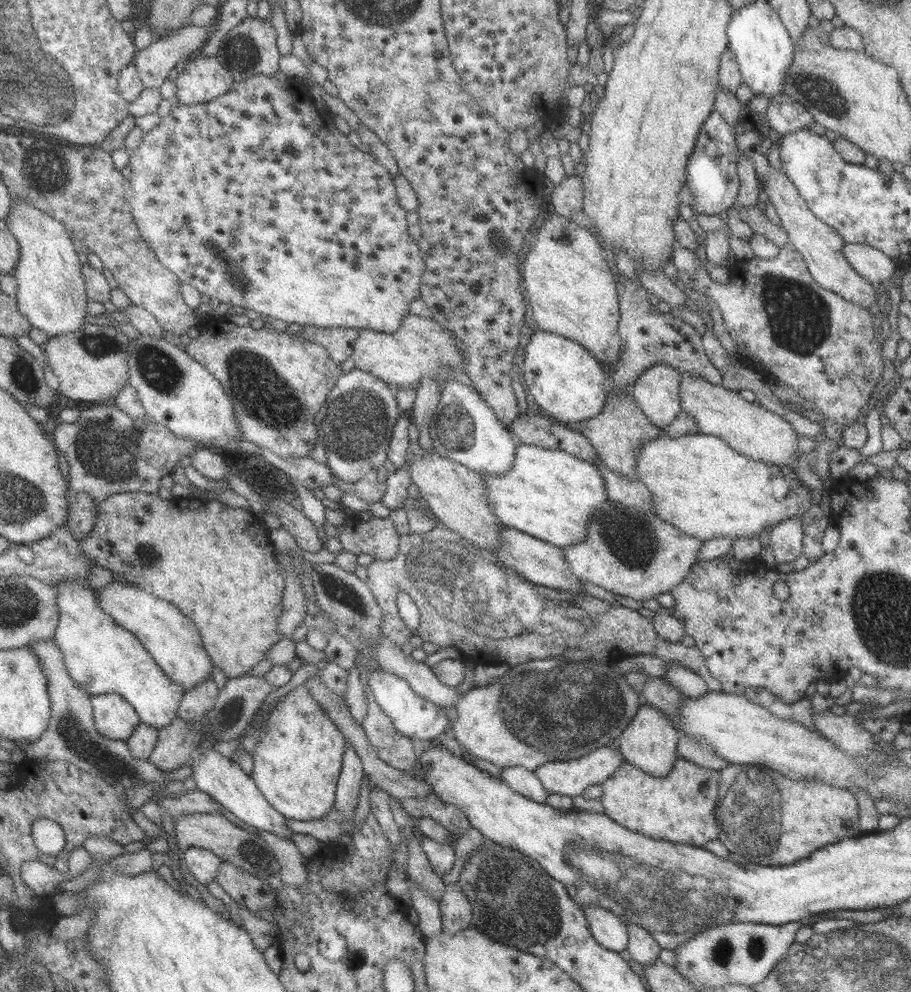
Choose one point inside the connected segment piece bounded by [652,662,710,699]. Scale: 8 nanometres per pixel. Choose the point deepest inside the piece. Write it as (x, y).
(684, 680)

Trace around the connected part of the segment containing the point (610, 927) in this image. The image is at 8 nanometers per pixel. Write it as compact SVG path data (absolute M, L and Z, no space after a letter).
M580 905L592 937L606 949L614 952L626 950L629 944L627 923L611 910L598 905Z

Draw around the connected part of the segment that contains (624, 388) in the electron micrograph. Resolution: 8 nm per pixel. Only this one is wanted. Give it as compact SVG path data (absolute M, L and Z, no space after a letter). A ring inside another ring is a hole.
M621 275L617 284L620 323L618 336L622 339L621 360L610 372L609 386L619 393L631 393L635 380L647 369L658 363L669 364L681 374L699 376L706 382L723 386L721 372L709 361L703 345L703 337L694 326L662 313L658 307L651 306L650 293L632 279Z

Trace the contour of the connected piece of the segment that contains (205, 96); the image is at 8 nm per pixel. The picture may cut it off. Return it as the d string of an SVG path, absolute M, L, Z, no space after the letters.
M196 53L186 59L184 71L174 81L180 104L190 106L222 96L235 80L222 61Z

